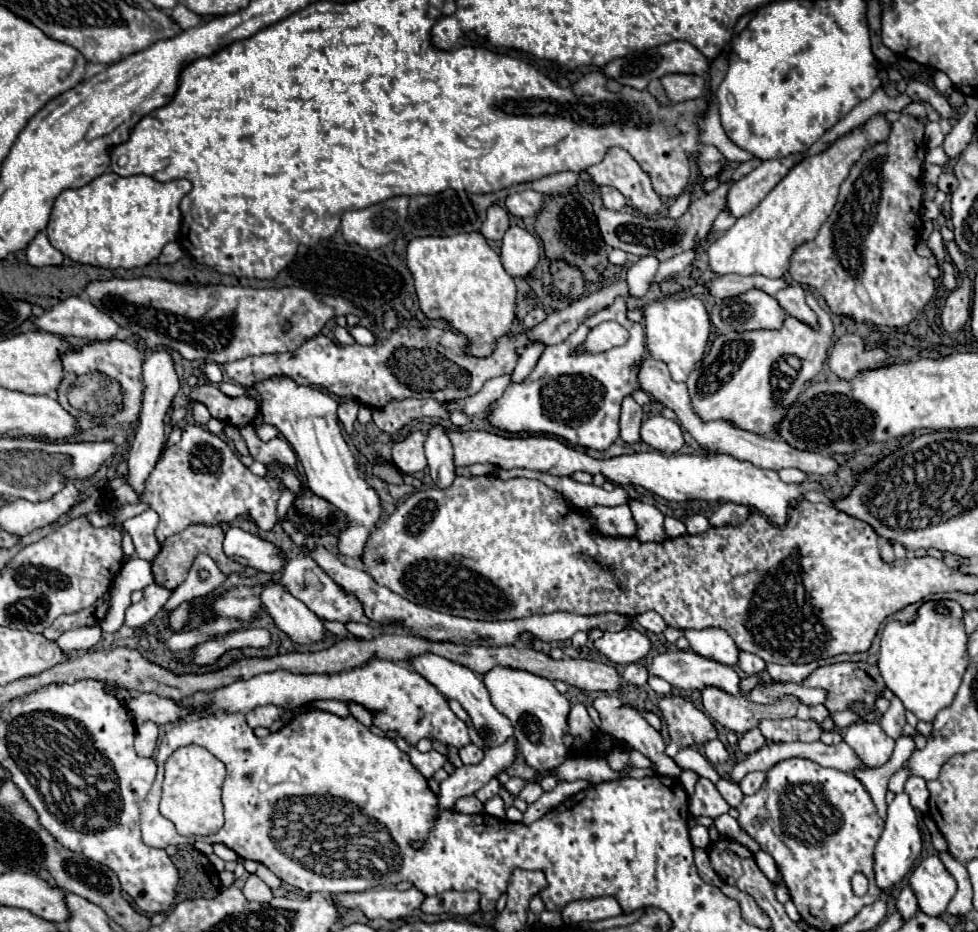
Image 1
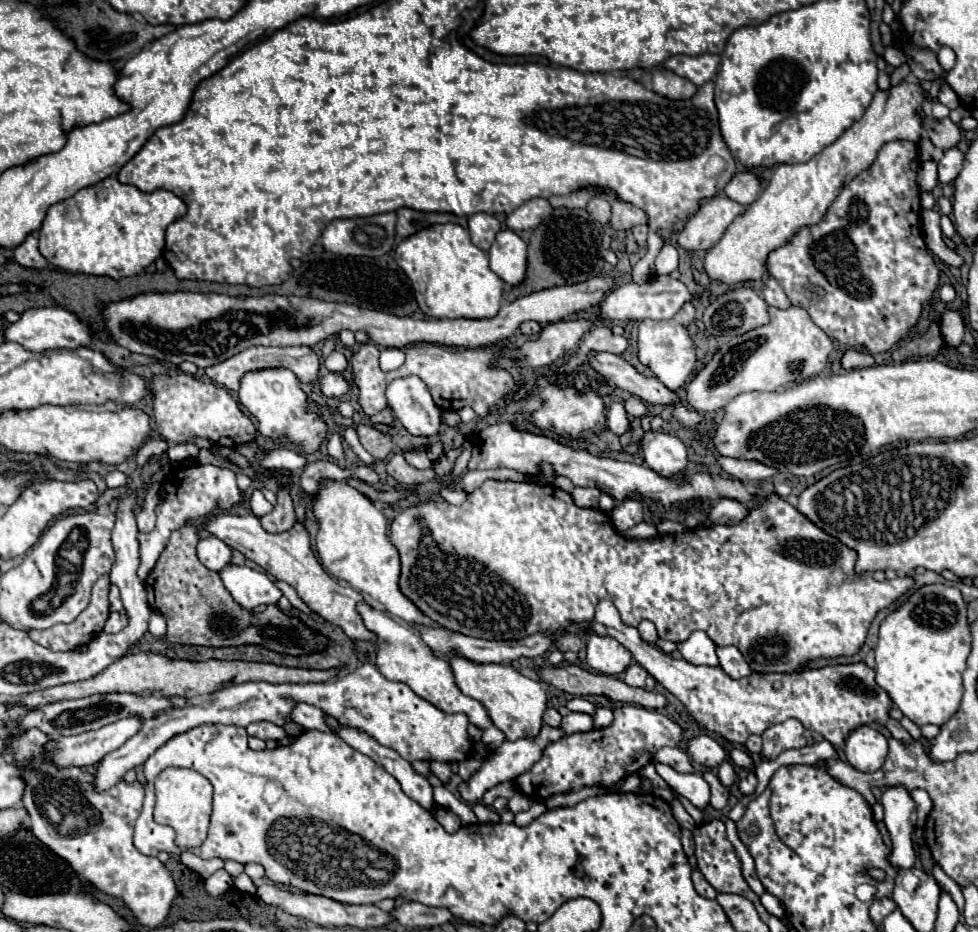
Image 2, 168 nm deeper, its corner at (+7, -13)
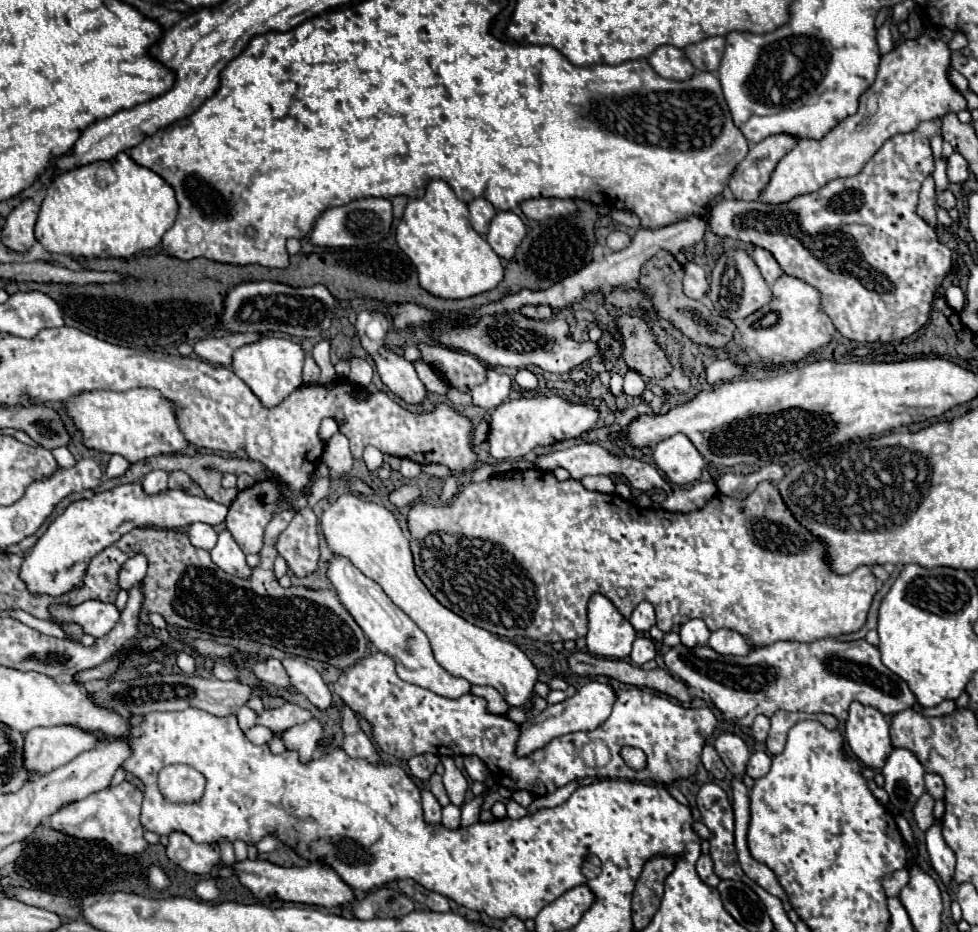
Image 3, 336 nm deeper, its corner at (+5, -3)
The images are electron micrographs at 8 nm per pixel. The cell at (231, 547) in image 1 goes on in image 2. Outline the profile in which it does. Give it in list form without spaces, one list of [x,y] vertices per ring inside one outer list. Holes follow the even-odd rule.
[[[208,536],[198,544],[198,558],[208,570],[220,572],[224,566],[228,566],[228,562],[232,562],[232,548],[220,542],[220,538]]]

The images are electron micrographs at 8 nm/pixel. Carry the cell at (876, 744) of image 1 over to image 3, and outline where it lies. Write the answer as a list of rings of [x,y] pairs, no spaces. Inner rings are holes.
[[[860,702],[850,704],[850,716],[846,720],[846,742],[850,750],[858,756],[858,760],[872,770],[882,770],[882,764],[886,762],[886,756],[894,750],[890,744],[890,734],[888,734],[888,722],[882,712],[878,712],[872,706],[864,706]]]

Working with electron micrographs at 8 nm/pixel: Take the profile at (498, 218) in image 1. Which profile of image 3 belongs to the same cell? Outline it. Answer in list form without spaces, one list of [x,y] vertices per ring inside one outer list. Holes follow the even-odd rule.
[[[476,198],[468,204],[470,208],[470,222],[474,226],[474,230],[480,234],[480,236],[486,236],[488,232],[488,226],[496,214],[496,208],[486,200],[486,198]]]

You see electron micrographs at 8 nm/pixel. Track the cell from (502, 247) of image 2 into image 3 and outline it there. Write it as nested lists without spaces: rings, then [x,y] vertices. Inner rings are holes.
[[[496,212],[494,220],[490,222],[490,232],[486,234],[486,240],[500,258],[512,260],[524,234],[526,226],[520,216],[516,216],[514,212]]]

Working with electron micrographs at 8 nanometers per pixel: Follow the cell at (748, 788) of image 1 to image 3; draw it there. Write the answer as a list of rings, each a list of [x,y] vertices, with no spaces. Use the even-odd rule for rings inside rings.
[[[754,752],[746,770],[748,776],[756,780],[756,778],[762,778],[768,770],[770,770],[770,756],[766,752]]]

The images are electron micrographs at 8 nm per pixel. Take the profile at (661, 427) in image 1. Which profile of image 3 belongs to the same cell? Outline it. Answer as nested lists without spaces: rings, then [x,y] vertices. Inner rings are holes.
[[[674,434],[662,440],[654,448],[654,462],[666,478],[678,486],[696,482],[706,466],[696,446],[684,434]]]

